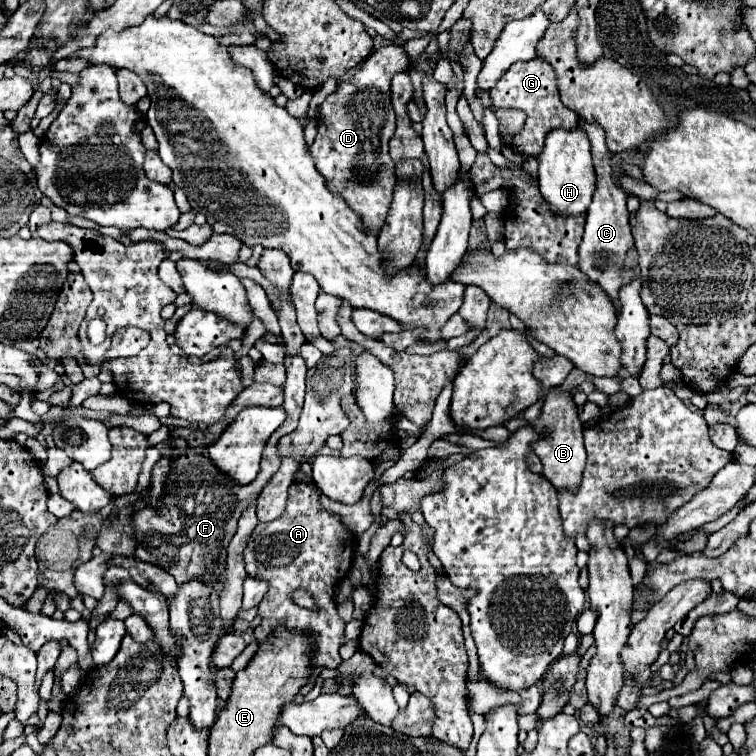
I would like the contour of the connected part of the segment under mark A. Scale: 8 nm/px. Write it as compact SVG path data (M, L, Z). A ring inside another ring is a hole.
M308 482L292 484L288 490L286 512L272 522L256 526L252 540L244 550L244 562L248 576L270 582L270 588L258 606L262 622L254 628L256 640L266 640L278 624L284 624L290 630L310 632L314 642L312 666L338 668L342 662L338 648L344 642L346 624L338 618L334 590L350 572L354 560L354 534L342 524L338 514L328 512L320 504L320 496L320 490ZM298 588L314 594L318 610L300 608L292 602L290 594Z

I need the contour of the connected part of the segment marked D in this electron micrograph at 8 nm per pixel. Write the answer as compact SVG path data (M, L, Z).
M390 44L374 50L364 66L356 70L356 82L342 82L340 88L324 100L316 116L318 136L310 148L316 166L326 178L328 188L340 194L374 234L378 234L386 222L396 184L394 162L388 156L388 142L396 130L390 82L394 74L408 72L412 66L416 66L416 62L410 60L404 46Z

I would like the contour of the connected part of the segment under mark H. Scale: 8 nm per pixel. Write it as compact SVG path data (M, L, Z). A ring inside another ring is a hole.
M580 126L572 130L550 130L550 134L546 136L544 150L538 156L538 182L544 200L556 214L574 216L584 214L588 210L596 186L596 172L590 156L590 140L586 138L586 132Z

